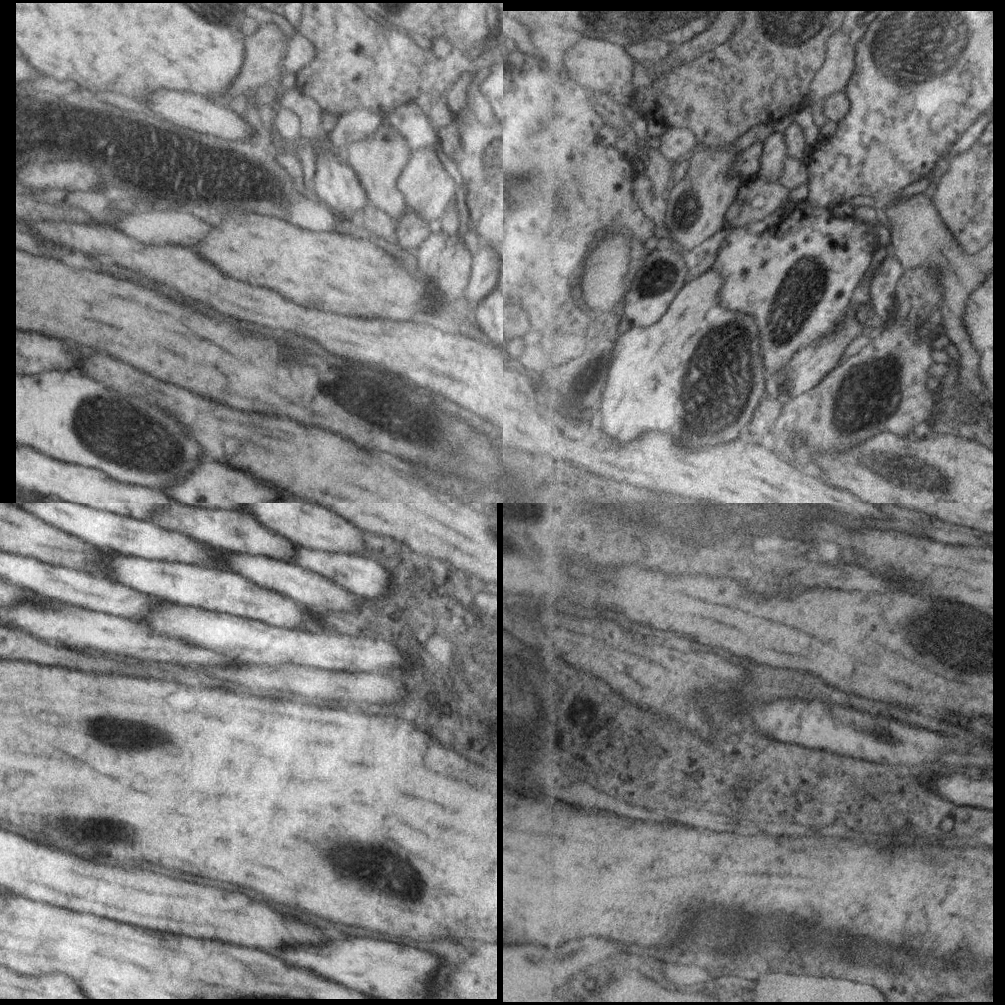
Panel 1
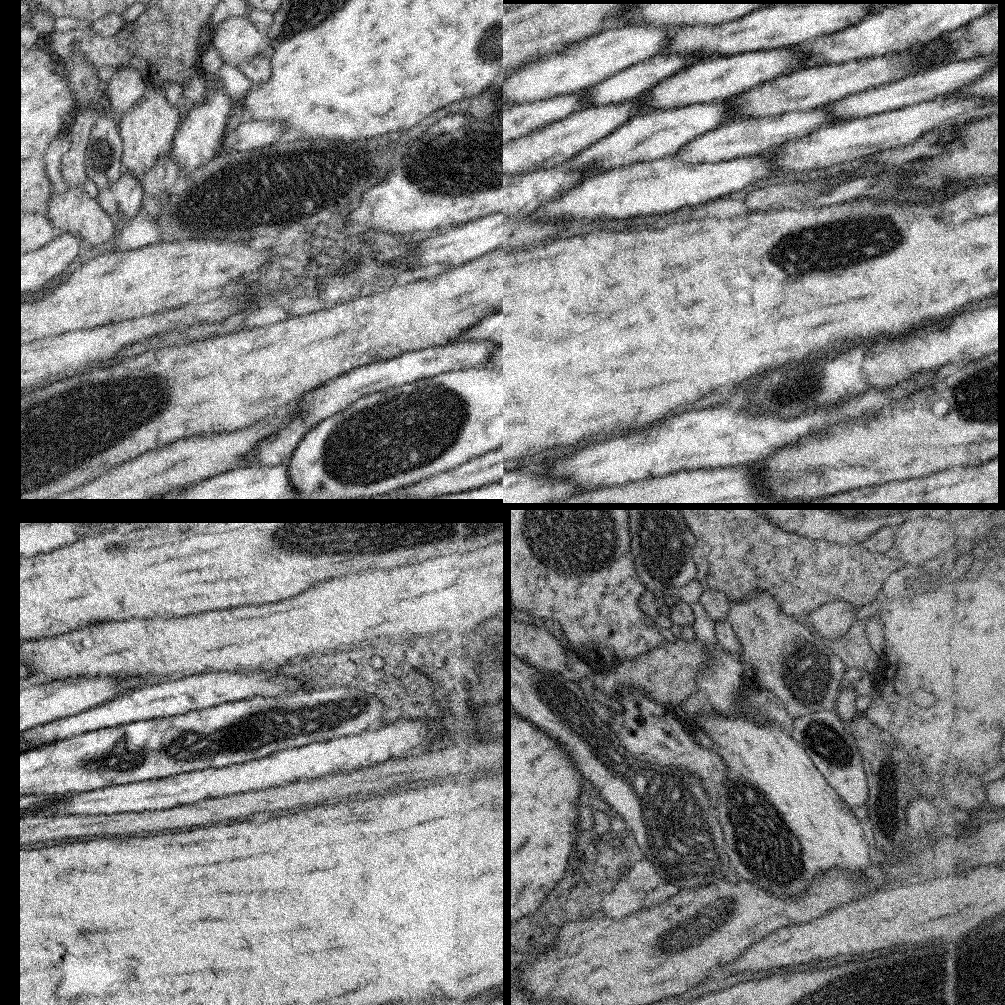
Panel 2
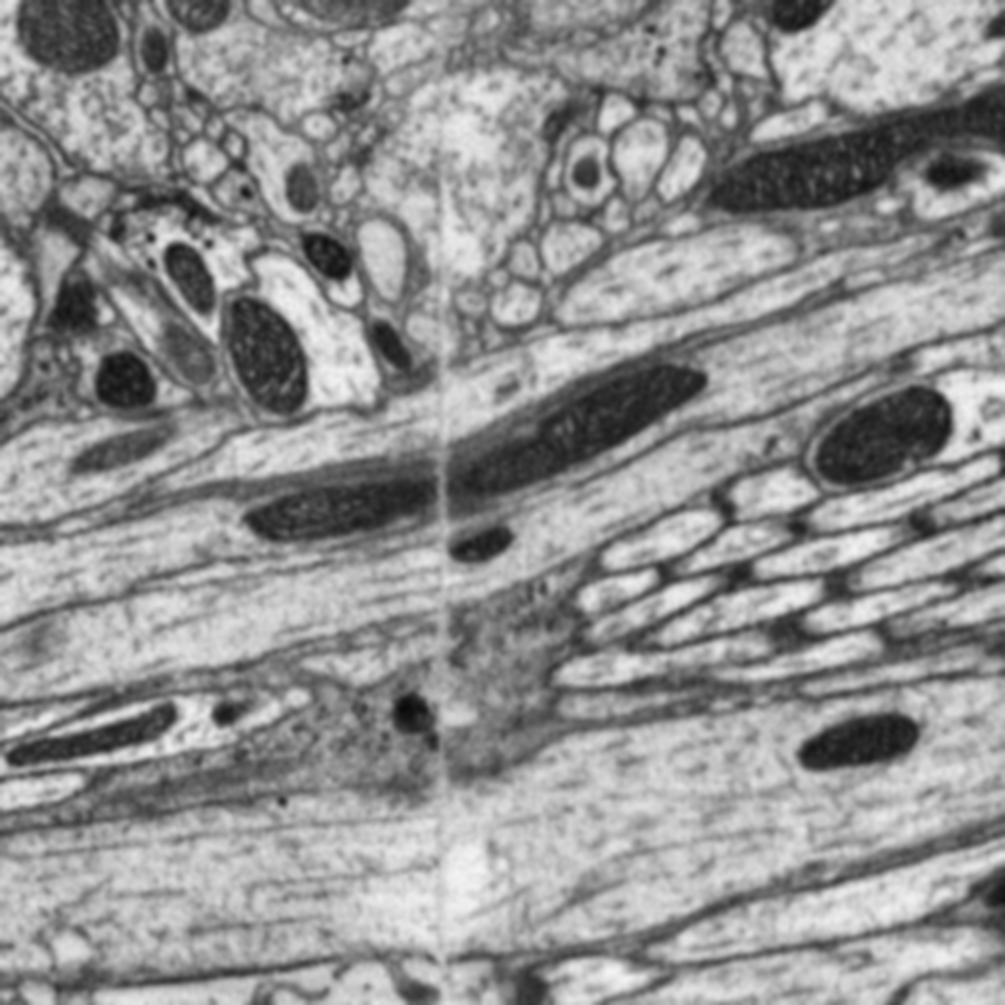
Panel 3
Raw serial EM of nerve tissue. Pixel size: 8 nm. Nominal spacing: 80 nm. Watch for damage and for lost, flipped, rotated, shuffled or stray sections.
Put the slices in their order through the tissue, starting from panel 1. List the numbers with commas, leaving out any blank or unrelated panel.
1, 3, 2

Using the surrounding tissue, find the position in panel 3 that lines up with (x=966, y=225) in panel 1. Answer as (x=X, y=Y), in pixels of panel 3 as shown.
(x=25, y=214)

